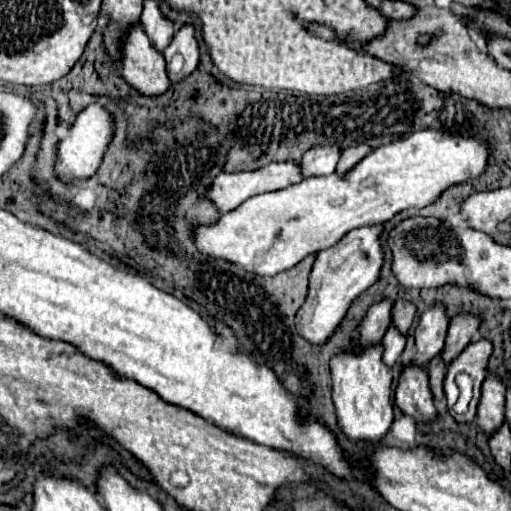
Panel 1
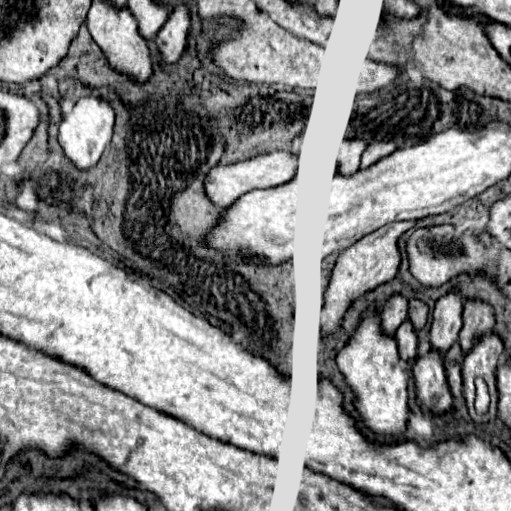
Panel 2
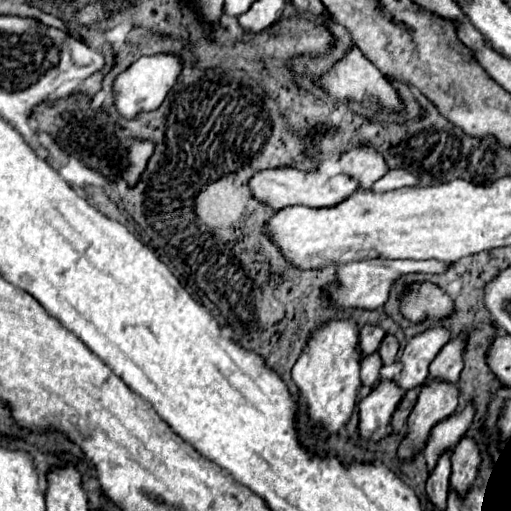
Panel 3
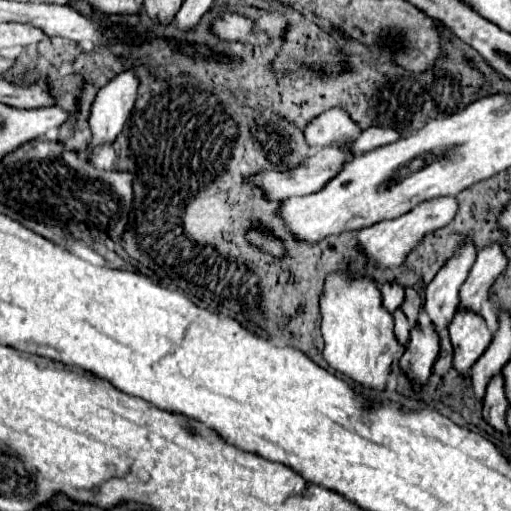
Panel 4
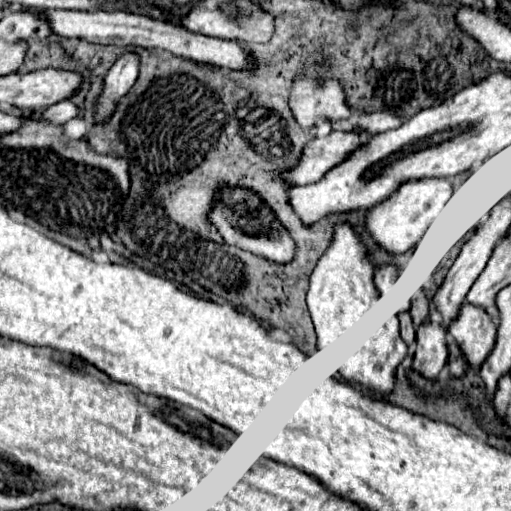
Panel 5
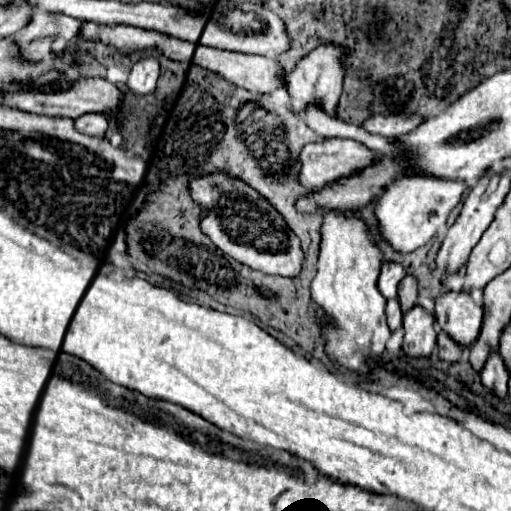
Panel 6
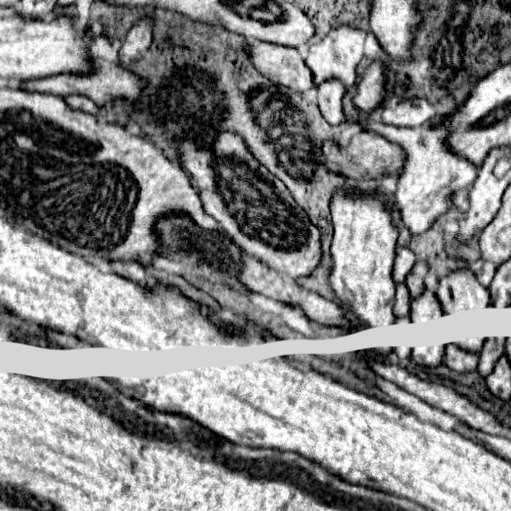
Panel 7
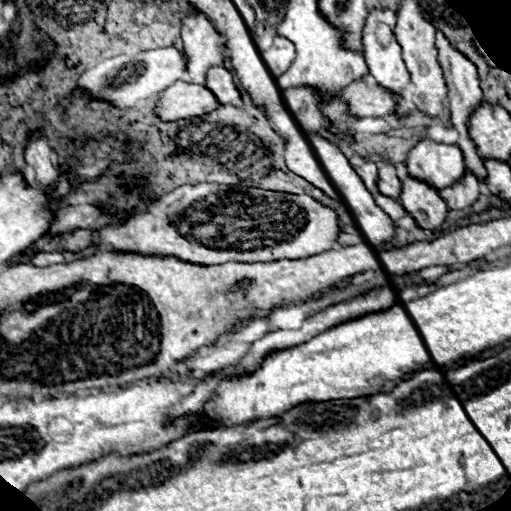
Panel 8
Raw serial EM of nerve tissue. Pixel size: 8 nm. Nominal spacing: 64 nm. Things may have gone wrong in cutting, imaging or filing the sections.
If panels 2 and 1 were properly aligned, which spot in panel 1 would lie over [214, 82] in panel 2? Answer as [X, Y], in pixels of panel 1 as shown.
[229, 85]

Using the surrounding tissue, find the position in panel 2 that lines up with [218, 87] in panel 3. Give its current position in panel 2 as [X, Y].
[159, 102]

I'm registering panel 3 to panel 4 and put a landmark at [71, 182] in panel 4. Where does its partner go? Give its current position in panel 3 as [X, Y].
[100, 132]

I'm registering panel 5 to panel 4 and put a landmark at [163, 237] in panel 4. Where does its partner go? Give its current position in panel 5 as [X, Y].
[149, 222]

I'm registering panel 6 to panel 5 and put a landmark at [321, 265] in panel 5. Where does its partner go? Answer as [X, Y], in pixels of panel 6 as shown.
[319, 270]

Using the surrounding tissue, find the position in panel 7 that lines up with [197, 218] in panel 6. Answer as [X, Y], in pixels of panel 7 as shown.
[206, 201]

